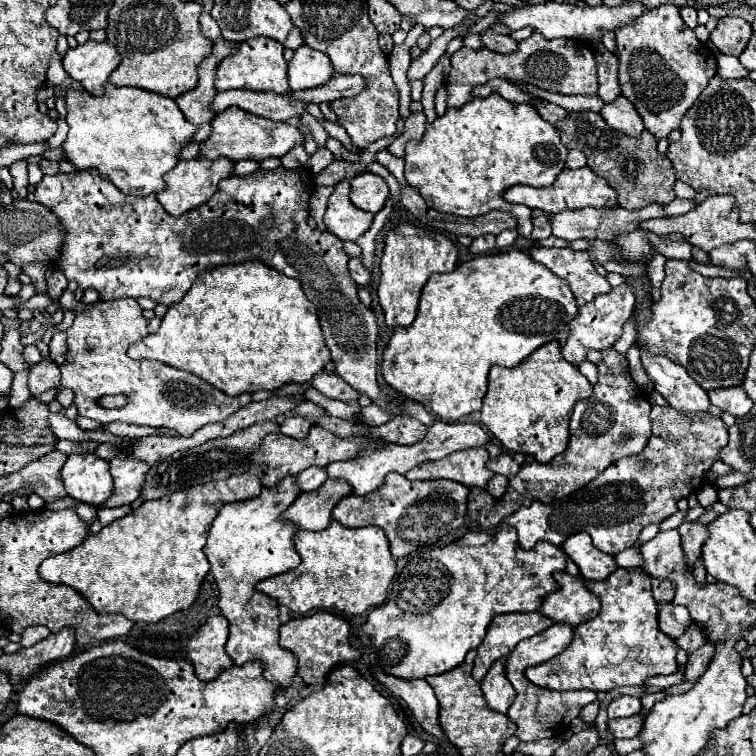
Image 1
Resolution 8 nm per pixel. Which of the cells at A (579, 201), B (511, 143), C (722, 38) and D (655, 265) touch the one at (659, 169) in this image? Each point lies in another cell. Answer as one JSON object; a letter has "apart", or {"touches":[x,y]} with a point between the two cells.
{"A":{"touches":[605,181]},"B":{"touches":[560,138]},"C":"apart","D":"apart"}

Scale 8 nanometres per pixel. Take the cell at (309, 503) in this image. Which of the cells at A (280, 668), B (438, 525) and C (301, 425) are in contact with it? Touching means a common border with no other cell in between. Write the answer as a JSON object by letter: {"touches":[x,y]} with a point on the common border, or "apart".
{"A":{"touches":[286,509]},"B":{"touches":[337,503]},"C":"apart"}

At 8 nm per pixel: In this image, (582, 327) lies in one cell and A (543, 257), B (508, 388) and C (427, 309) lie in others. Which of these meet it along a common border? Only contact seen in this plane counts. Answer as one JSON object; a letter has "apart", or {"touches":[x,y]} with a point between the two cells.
{"A":{"touches":[595,296]},"B":{"touches":[566,359]},"C":{"touches":[568,325]}}

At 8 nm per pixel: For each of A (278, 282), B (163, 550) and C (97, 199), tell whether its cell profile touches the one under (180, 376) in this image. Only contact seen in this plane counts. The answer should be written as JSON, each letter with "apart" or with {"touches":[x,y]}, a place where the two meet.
{"A":{"touches":[181,369]},"B":"apart","C":{"touches":[117,299]}}

